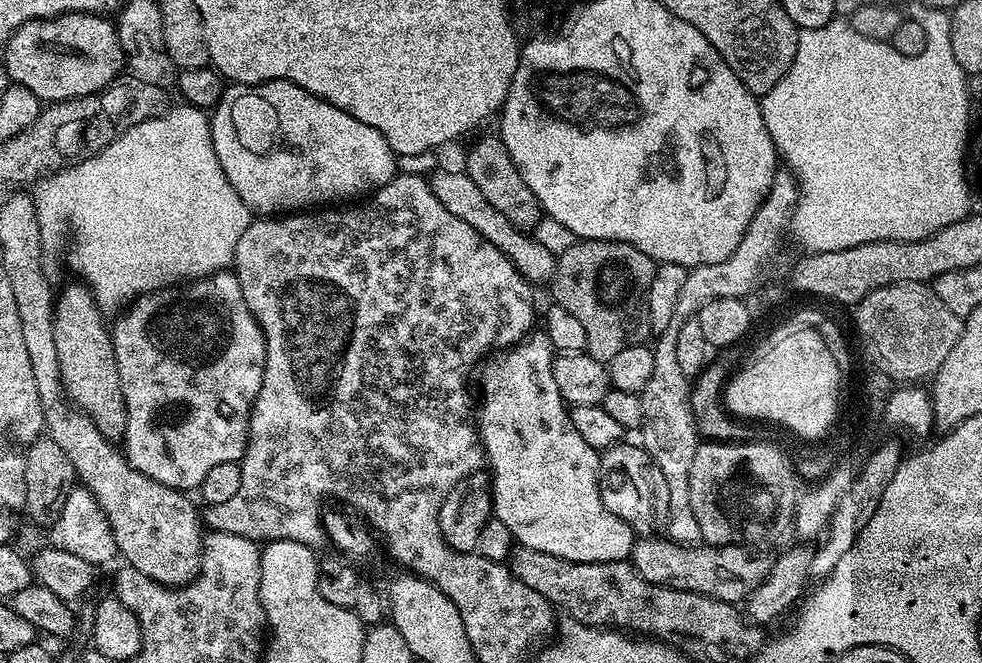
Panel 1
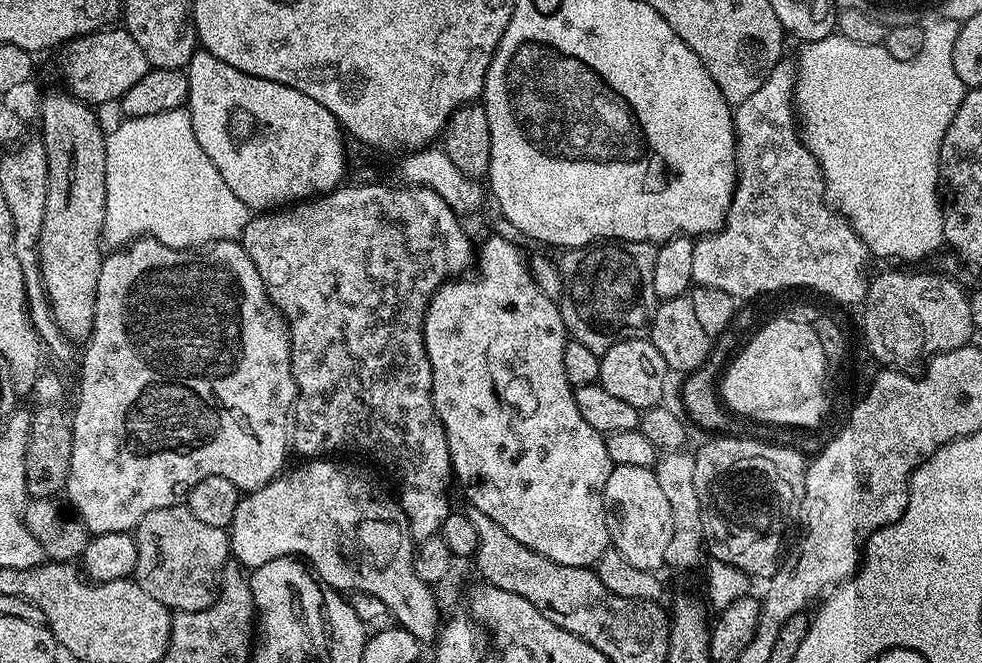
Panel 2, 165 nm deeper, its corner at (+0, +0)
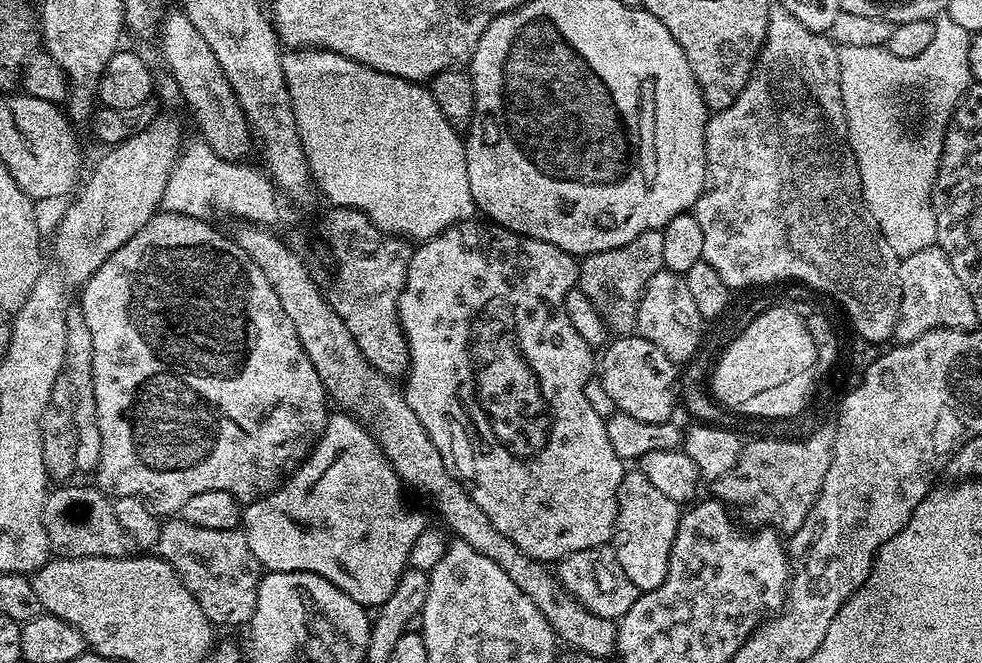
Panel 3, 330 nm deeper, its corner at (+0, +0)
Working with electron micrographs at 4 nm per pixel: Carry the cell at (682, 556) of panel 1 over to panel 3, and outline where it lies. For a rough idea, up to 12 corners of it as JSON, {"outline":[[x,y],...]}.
{"outline":[[611,543],[578,550],[554,575],[590,614],[619,621],[637,590]]}

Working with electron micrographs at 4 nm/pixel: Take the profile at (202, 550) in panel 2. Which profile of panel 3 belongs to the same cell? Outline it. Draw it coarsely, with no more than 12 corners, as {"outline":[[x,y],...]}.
{"outline":[[161,523],[155,551],[213,625],[251,621],[262,566],[240,528]]}

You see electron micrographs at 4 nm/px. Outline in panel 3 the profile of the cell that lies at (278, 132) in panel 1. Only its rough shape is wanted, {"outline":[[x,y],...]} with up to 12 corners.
{"outline":[[176,10],[159,33],[171,83],[223,160],[254,137],[214,50]]}

